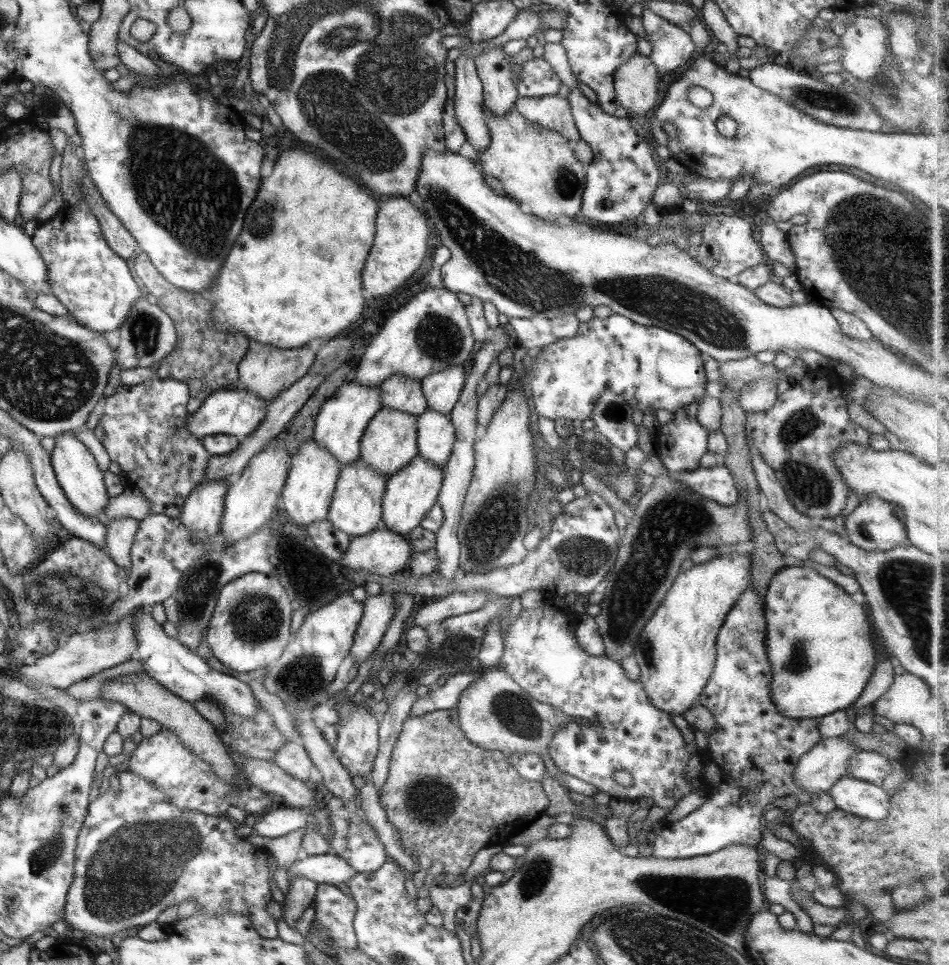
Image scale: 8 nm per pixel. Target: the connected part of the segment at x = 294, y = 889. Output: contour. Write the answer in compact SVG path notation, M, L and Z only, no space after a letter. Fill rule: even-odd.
M291 878L287 895L284 896L283 920L289 928L295 929L295 924L301 912L311 904L316 890L316 883L307 878Z

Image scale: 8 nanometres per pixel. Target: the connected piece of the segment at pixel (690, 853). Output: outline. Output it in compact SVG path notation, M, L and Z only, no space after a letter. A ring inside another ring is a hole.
M748 588L740 594L736 604L729 609L729 612L725 616L723 625L718 631L716 642L715 642L715 664L711 673L711 676L707 679L707 684L703 686L702 694L699 696L697 704L707 708L709 713L713 715L715 720L715 730L711 734L705 734L704 740L707 739L707 744L703 750L699 750L699 759L701 762L701 790L705 792L705 801L695 810L682 817L681 819L674 822L665 822L660 830L655 835L655 842L653 842L650 856L653 858L663 859L680 859L680 858L691 858L714 853L719 849L723 849L728 845L744 845L749 847L755 847L759 844L760 830L764 827L762 815L764 811L771 807L775 798L779 796L787 796L788 794L795 794L800 804L809 803L811 794L807 790L801 790L797 784L795 784L795 778L793 777L793 771L795 771L795 765L802 754L805 754L817 741L821 738L819 736L819 730L817 730L818 718L785 718L781 712L775 710L772 706L770 698L771 689L771 664L767 660L767 650L765 650L764 634L765 634L765 610L763 603L758 600L758 597Z

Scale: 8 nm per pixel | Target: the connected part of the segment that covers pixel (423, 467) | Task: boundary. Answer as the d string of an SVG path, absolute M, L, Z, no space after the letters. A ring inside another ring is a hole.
M411 458L407 466L395 470L395 474L387 476L385 493L383 493L381 518L384 528L407 537L410 530L419 526L429 509L436 503L437 494L443 481L442 468L419 458Z

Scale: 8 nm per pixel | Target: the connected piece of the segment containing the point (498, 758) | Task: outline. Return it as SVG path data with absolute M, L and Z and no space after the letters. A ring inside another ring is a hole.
M455 709L435 710L427 714L415 716L415 718L409 716L403 721L401 730L396 738L395 746L391 749L387 779L385 779L383 786L381 786L381 791L379 791L378 802L384 809L389 824L391 824L393 830L399 834L399 845L407 848L409 852L413 852L413 847L415 847L415 852L427 856L427 858L433 862L439 862L439 864L443 866L443 872L451 876L461 875L467 866L469 866L473 855L480 848L493 847L494 845L504 846L508 844L509 840L513 839L517 834L521 834L521 832L549 806L541 783L531 782L531 780L521 778L521 776L517 774L517 770L509 763L506 752L482 749L465 738L465 735L459 728L458 712Z

